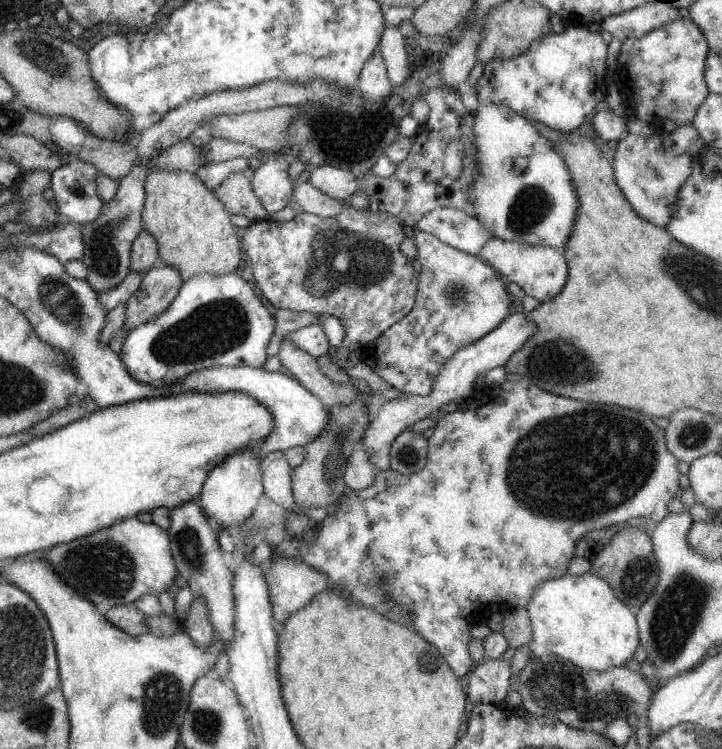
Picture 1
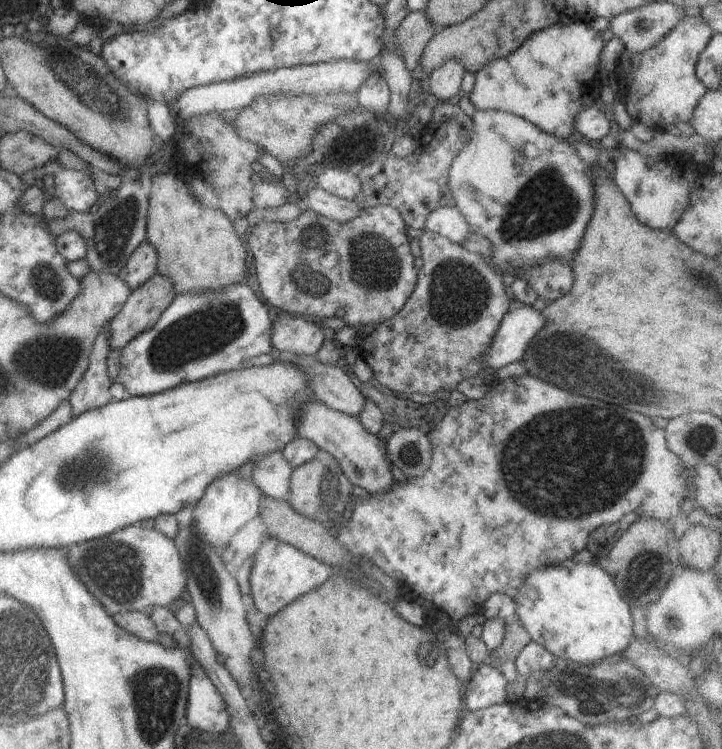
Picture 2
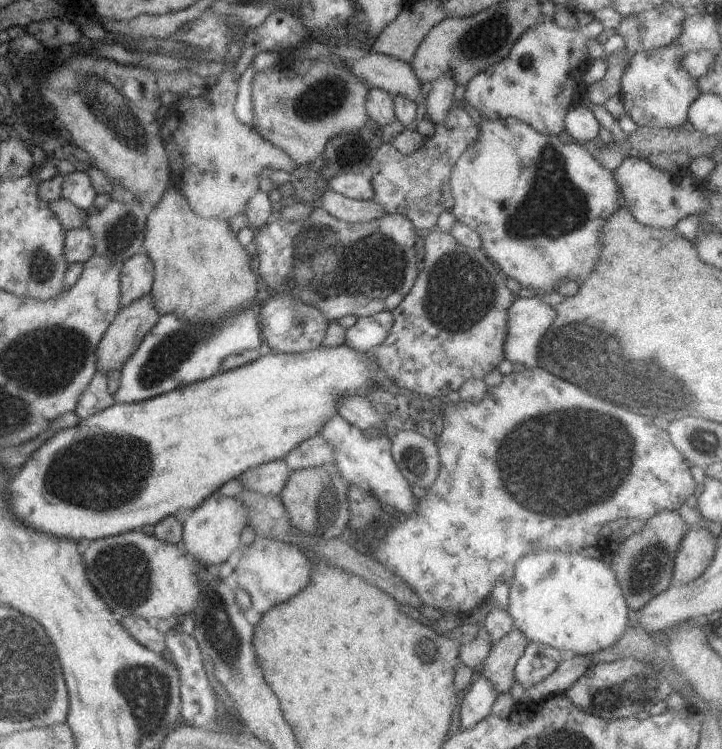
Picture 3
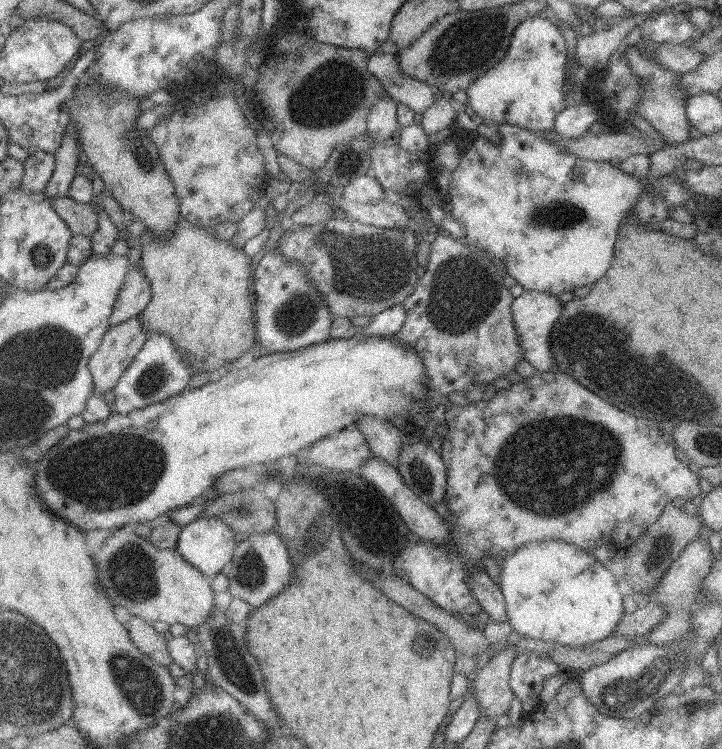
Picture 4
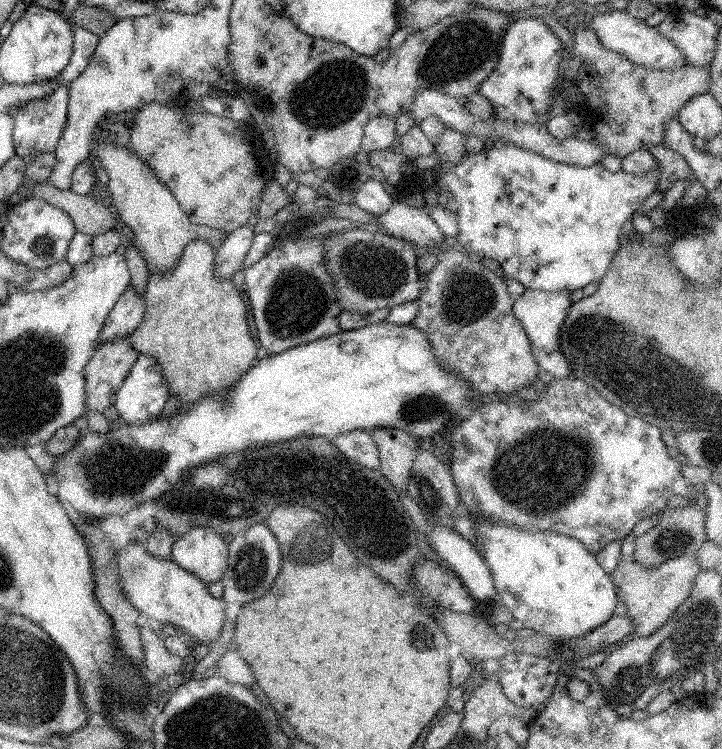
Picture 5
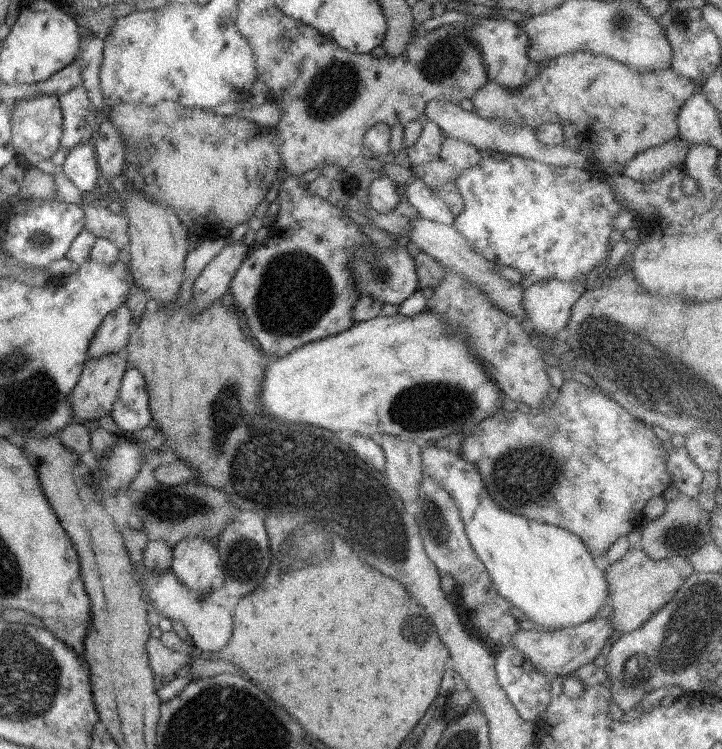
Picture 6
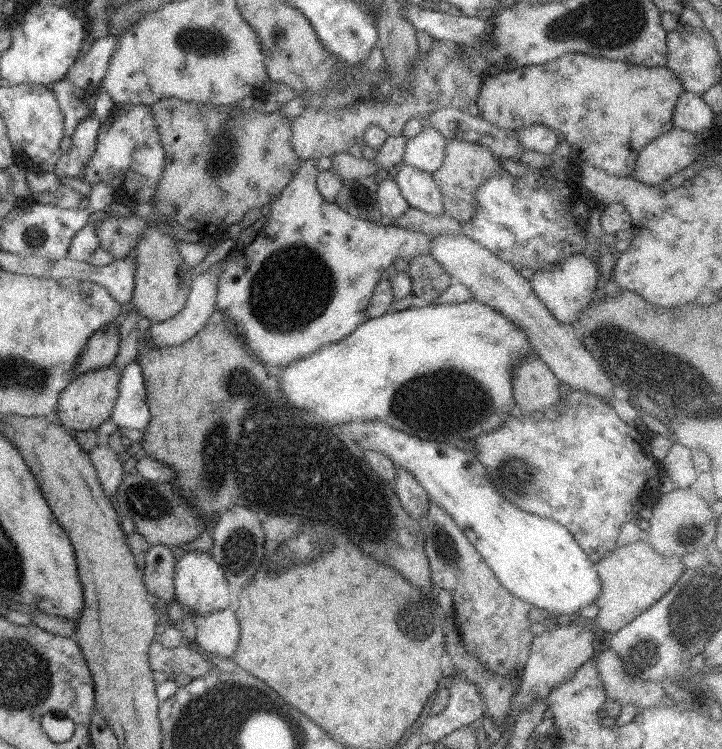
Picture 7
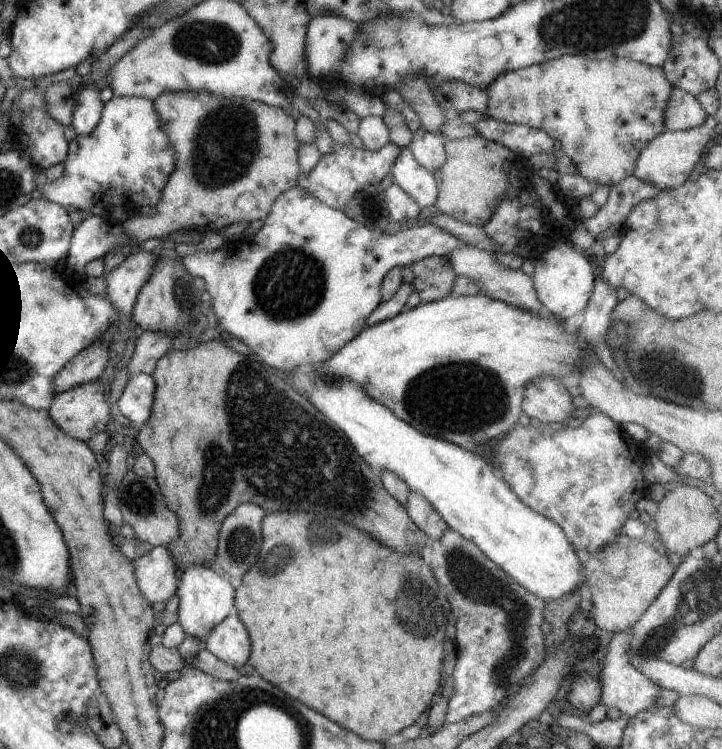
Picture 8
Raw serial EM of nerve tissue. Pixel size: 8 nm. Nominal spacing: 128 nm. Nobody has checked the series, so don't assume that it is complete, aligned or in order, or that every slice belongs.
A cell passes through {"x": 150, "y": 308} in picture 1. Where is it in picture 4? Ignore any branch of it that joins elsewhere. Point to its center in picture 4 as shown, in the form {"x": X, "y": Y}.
{"x": 121, "y": 342}

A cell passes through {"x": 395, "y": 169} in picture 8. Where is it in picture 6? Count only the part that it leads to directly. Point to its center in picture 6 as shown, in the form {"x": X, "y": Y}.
{"x": 424, "y": 201}

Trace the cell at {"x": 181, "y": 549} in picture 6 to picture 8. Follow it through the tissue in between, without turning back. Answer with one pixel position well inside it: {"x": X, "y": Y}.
{"x": 205, "y": 600}

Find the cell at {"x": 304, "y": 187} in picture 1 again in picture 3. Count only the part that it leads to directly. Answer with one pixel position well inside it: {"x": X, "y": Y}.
{"x": 340, "y": 207}

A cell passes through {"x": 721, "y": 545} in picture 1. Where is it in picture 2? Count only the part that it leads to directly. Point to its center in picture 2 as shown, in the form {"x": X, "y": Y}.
{"x": 698, "y": 549}

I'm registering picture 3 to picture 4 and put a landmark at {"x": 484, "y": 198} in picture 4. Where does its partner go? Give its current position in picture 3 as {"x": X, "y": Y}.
{"x": 484, "y": 198}

